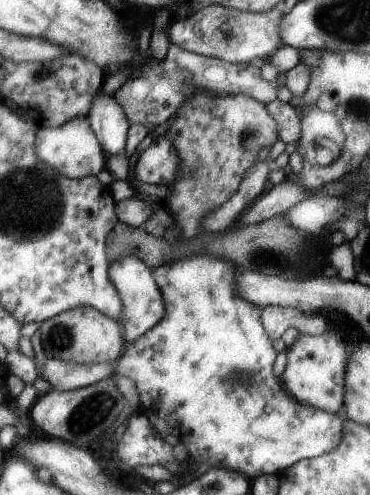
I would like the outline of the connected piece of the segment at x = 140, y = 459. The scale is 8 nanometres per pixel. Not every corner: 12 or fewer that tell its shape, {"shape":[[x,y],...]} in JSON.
{"shape":[[133,413],[117,444],[123,463],[165,466],[173,440],[157,436],[146,415]]}

